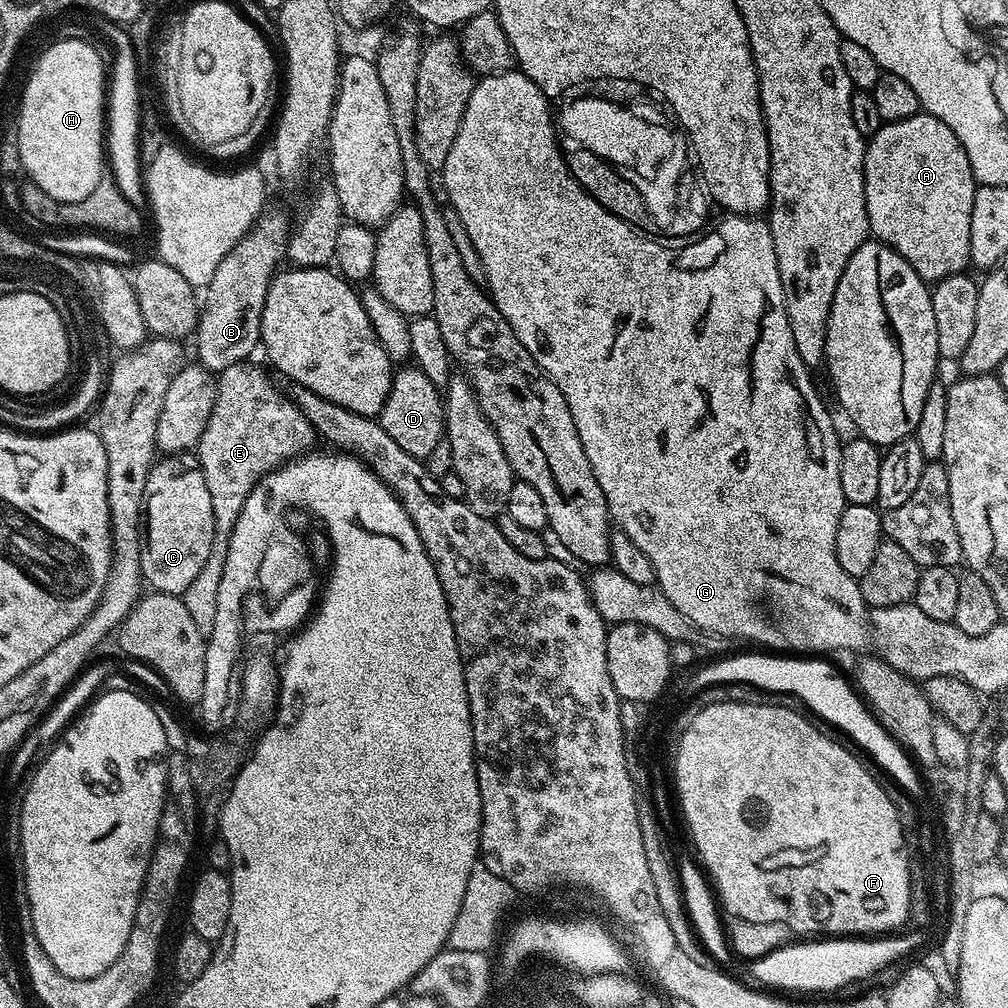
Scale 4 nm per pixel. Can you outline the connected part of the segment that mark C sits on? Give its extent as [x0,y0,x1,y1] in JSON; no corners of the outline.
[140,451,214,597]

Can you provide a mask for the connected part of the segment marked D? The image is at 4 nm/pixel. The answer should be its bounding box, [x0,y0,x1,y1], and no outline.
[378,366,444,460]

